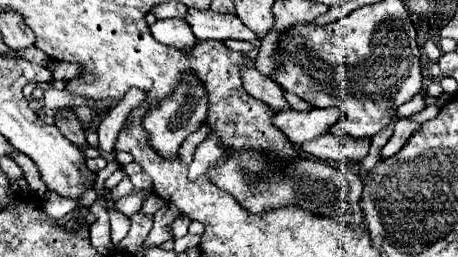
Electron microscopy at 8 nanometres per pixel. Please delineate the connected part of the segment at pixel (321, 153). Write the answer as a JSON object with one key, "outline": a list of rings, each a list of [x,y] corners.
{"outline":[[[331,132],[325,136],[319,136],[307,144],[301,146],[307,154],[313,154],[315,158],[323,160],[339,160],[339,162],[361,162],[369,148],[371,140],[349,140],[349,138],[339,138],[333,136]]]}

